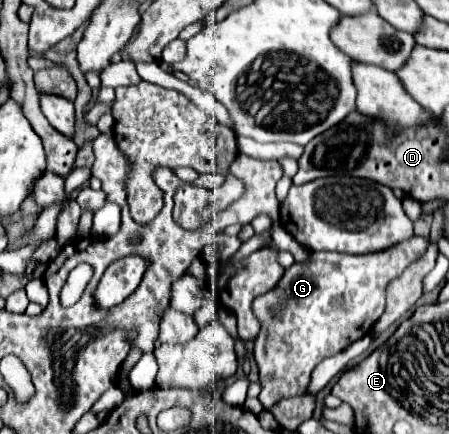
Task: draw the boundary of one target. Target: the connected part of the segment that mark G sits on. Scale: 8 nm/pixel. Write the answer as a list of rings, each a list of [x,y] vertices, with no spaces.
[[[413,236],[411,240],[395,244],[385,252],[373,252],[361,256],[351,256],[341,252],[313,252],[307,262],[293,264],[291,268],[287,268],[279,284],[253,302],[255,316],[261,322],[261,332],[255,338],[253,354],[259,366],[259,380],[261,380],[259,402],[263,404],[263,408],[269,410],[275,402],[283,398],[305,394],[311,372],[321,360],[335,356],[337,352],[345,350],[351,342],[367,336],[373,324],[385,312],[387,284],[393,278],[397,278],[421,254],[423,252],[415,252],[415,236]]]

